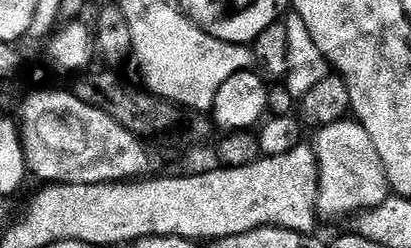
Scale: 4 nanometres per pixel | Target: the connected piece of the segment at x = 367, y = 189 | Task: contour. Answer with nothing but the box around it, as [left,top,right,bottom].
[311,117,391,217]

